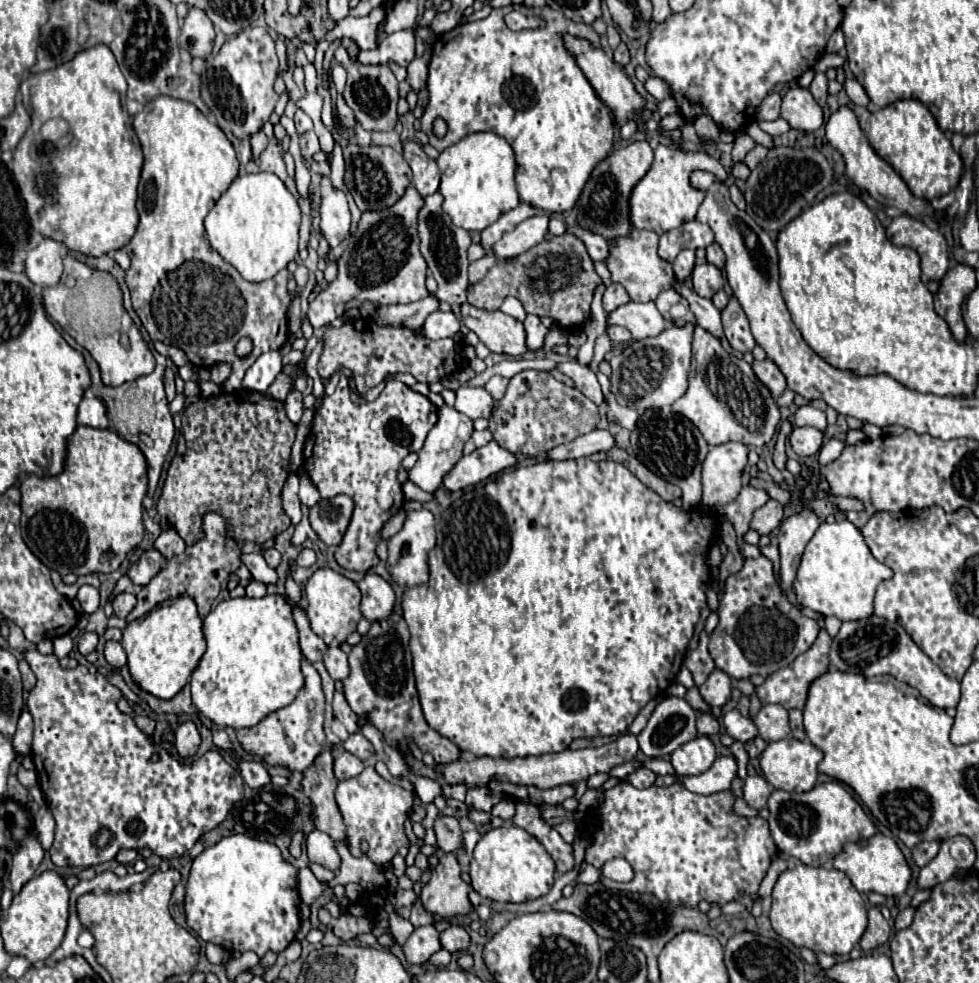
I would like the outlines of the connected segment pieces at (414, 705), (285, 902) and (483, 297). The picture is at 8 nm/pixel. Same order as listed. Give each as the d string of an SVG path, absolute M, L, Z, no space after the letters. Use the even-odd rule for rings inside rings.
M391 613L387 619L373 621L361 643L351 649L349 667L351 671L347 679L343 679L347 701L359 717L367 717L367 721L383 733L387 743L401 743L405 737L413 737L419 749L429 751L437 763L449 763L461 755L457 745L431 729L421 713L409 653L409 629L401 615Z
M229 835L217 845L205 849L191 867L191 875L185 891L185 917L187 925L203 939L211 941L225 951L243 953L255 951L263 957L267 951L281 953L299 929L299 893L297 893L297 871L285 863L279 847L273 843L257 841L245 835Z
M565 233L535 245L523 255L495 263L481 281L467 287L467 301L475 307L497 311L503 299L513 295L523 303L527 313L551 317L563 329L575 331L589 321L589 307L599 285L601 277L597 275L583 241L571 233Z

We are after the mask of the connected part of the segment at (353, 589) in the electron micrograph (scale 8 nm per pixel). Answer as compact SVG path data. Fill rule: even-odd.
M317 569L307 585L305 585L305 591L307 591L307 615L309 615L309 621L311 621L311 629L331 647L339 647L349 633L357 631L357 623L359 619L363 617L361 611L359 611L359 601L361 601L361 593L359 593L359 587L335 573L333 569Z

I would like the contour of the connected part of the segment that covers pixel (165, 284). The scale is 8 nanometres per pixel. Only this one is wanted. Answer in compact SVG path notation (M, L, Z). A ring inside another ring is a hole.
M161 95L149 101L145 109L133 117L133 129L145 153L137 199L139 225L127 243L131 267L125 273L125 283L131 293L133 309L147 329L151 341L163 341L167 345L179 347L185 351L193 367L199 369L213 367L217 363L229 363L231 375L225 379L223 387L225 391L237 391L241 389L247 367L251 367L251 363L255 363L263 351L281 349L289 337L287 307L291 299L287 295L287 269L279 271L267 281L249 283L209 245L203 221L239 171L235 149L215 123L211 123L193 103ZM241 337L253 339L253 353L245 359L235 355L235 343Z

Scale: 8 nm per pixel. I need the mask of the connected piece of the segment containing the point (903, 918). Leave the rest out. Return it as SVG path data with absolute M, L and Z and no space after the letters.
M911 907L903 909L903 911L897 915L897 919L895 919L895 929L897 929L897 931L907 929L907 925L911 925L911 921L913 921L913 913L915 913L915 909L911 909Z

